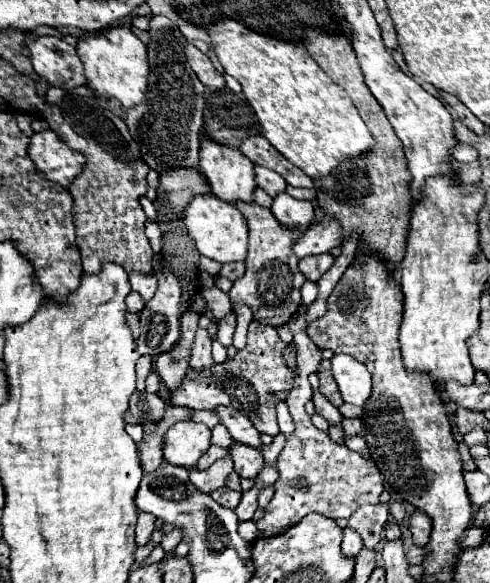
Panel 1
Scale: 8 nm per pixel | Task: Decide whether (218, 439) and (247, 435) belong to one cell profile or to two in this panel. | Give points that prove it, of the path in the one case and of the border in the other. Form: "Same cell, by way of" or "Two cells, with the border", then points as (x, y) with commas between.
Two cells, with the border (221, 424), (224, 424), (224, 427), (228, 429), (229, 434), (232, 435), (235, 443)

